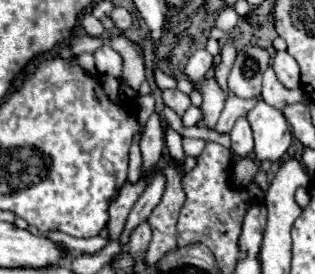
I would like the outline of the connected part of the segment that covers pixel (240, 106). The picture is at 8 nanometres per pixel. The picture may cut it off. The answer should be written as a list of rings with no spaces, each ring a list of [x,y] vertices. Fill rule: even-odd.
[[[236,95],[230,97],[230,99],[226,101],[226,107],[224,107],[224,111],[222,111],[218,123],[216,123],[216,131],[228,133],[228,131],[232,129],[232,125],[236,123],[236,119],[244,117],[244,115],[256,105],[256,101],[258,101],[258,99],[240,99],[240,97],[236,97]]]

